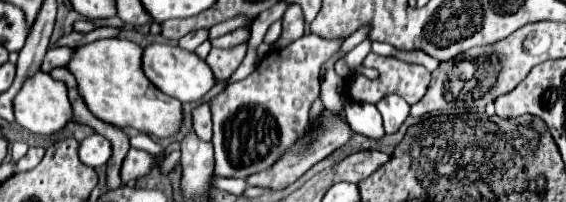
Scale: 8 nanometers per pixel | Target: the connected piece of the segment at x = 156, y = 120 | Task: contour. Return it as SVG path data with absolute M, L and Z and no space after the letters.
M100 39L100 41L78 47L74 57L70 59L70 63L66 67L70 67L70 71L74 73L88 109L100 121L110 123L110 125L120 127L120 129L134 127L134 129L144 131L148 135L154 135L158 139L174 137L182 127L182 103L174 97L162 93L156 85L150 83L150 79L146 79L144 69L142 69L142 55L144 55L144 49L140 45L128 41L128 39Z

